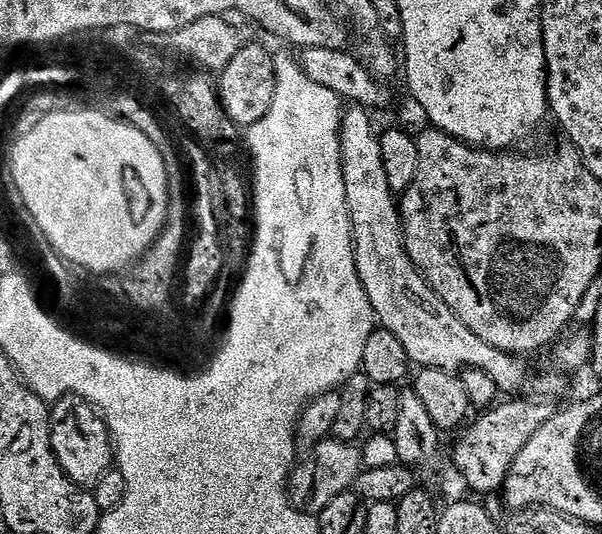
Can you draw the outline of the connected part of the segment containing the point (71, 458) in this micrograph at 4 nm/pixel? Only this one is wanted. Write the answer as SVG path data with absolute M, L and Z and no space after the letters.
M72 394L61 397L51 408L49 441L62 471L75 484L93 486L111 468L111 437L96 409Z

